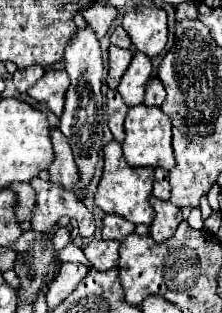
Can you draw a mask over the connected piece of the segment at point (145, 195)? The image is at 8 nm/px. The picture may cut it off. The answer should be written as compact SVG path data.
M112 140L104 148L104 174L100 178L98 190L94 194L94 204L104 214L118 214L132 224L152 224L154 208L150 206L152 196L152 182L154 182L154 168L132 168L126 164L122 148L116 140Z

